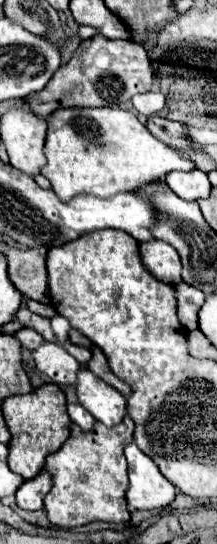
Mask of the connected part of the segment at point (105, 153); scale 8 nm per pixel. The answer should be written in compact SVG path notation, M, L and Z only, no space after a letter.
M59 108L47 118L47 140L45 140L47 164L43 176L51 182L53 192L61 200L69 200L77 194L115 196L119 192L133 192L153 180L163 180L171 170L193 170L195 164L183 156L177 156L173 148L161 144L151 132L137 120L135 114L119 108Z

